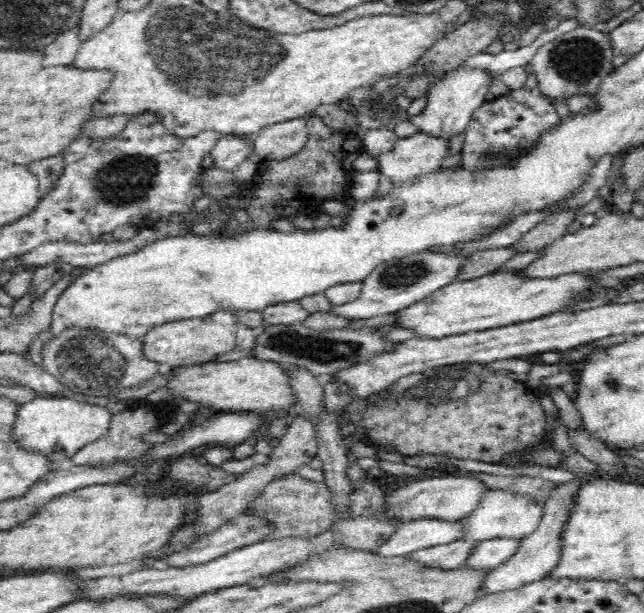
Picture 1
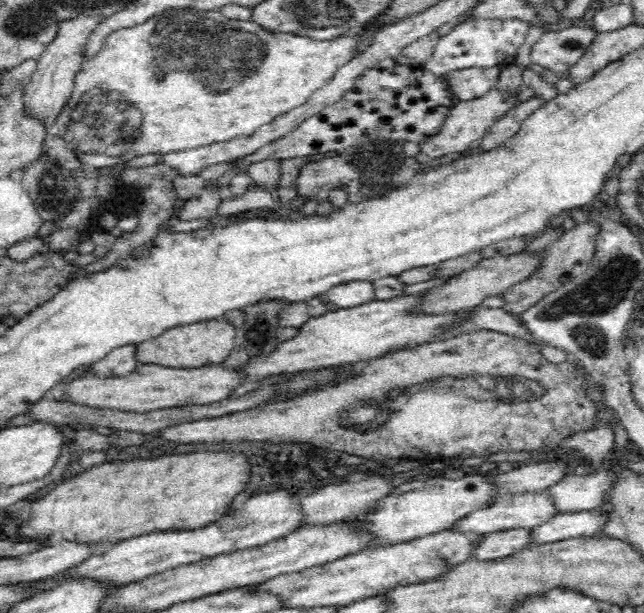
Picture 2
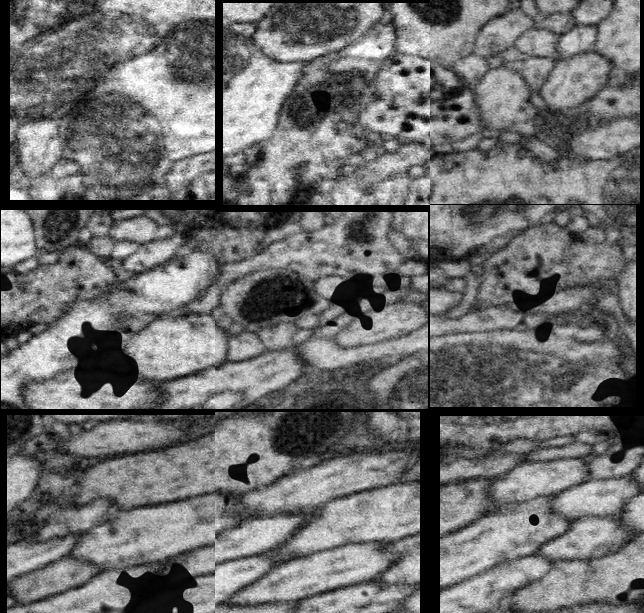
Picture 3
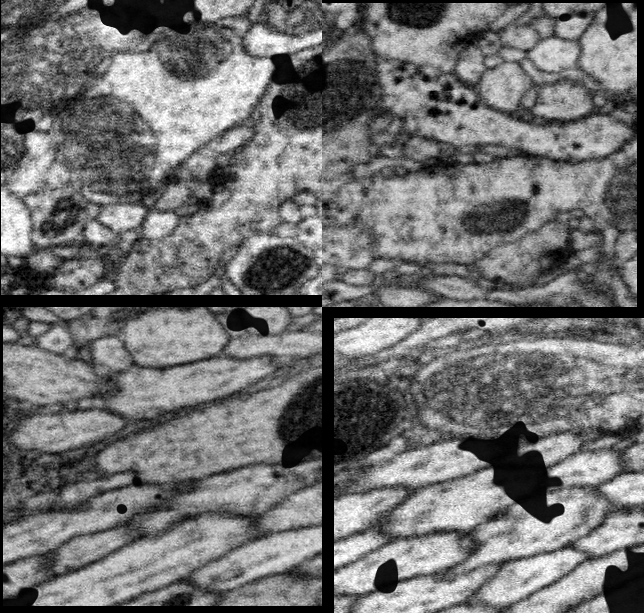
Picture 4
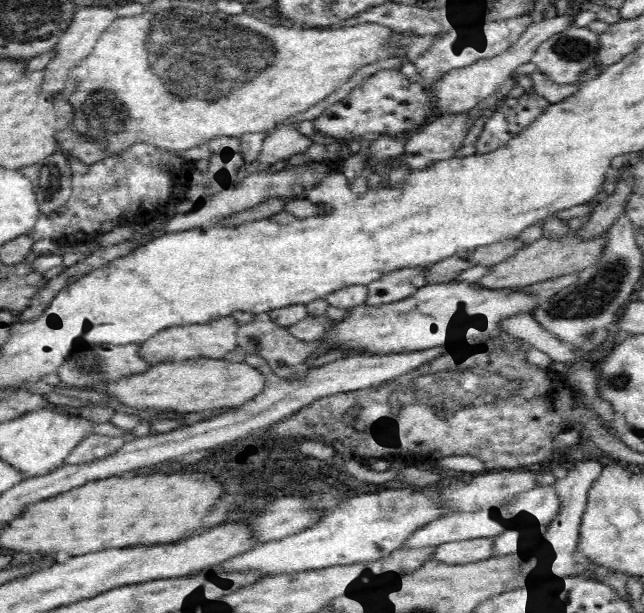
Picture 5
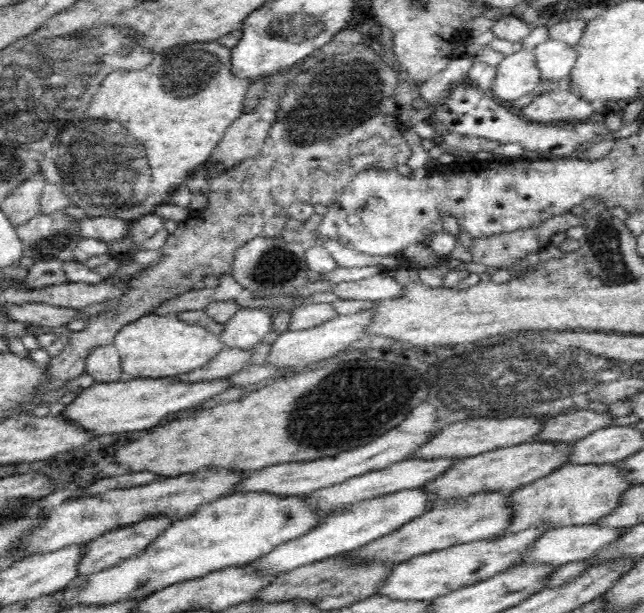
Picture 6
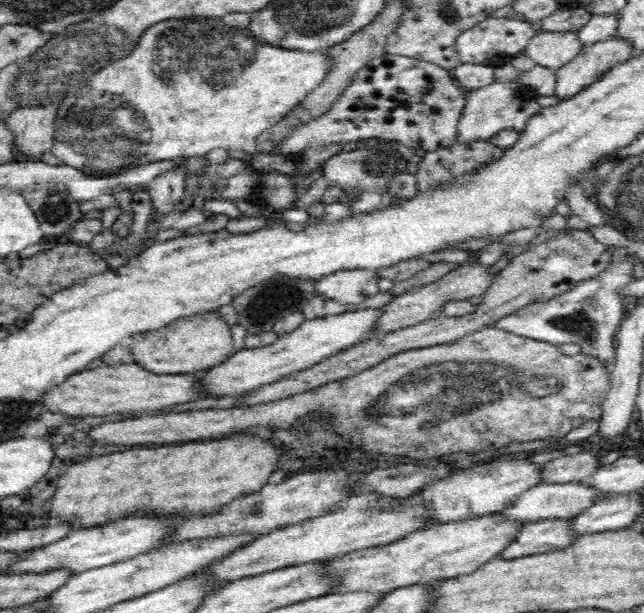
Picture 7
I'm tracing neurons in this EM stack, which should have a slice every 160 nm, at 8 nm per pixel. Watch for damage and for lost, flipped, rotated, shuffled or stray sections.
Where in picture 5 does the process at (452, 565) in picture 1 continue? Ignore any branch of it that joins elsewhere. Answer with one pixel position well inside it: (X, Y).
(465, 552)

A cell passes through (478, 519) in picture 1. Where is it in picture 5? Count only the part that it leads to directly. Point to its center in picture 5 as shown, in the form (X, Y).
(536, 507)

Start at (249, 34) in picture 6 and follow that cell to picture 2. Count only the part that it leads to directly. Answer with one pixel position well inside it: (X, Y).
(341, 0)

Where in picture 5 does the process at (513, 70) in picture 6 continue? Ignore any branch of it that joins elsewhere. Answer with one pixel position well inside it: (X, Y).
(442, 140)

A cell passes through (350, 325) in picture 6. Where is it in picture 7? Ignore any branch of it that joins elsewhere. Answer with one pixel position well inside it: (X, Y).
(426, 303)

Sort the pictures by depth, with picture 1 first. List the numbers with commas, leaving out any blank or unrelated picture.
1, 5, 2, 7, 3, 4, 6

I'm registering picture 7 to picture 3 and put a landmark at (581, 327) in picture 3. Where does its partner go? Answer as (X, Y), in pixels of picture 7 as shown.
(590, 330)

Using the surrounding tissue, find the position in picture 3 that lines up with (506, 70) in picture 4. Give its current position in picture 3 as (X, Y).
(509, 66)

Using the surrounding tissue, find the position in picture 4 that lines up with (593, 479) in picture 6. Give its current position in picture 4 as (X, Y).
(604, 490)

